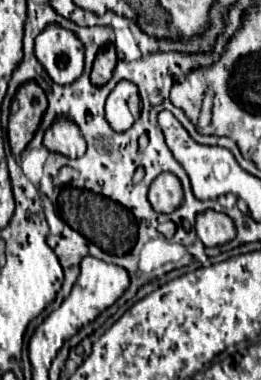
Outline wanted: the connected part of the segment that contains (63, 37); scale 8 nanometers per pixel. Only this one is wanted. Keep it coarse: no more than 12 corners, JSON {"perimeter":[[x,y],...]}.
{"perimeter":[[50,24],[36,38],[36,58],[60,86],[80,78],[84,46]]}

